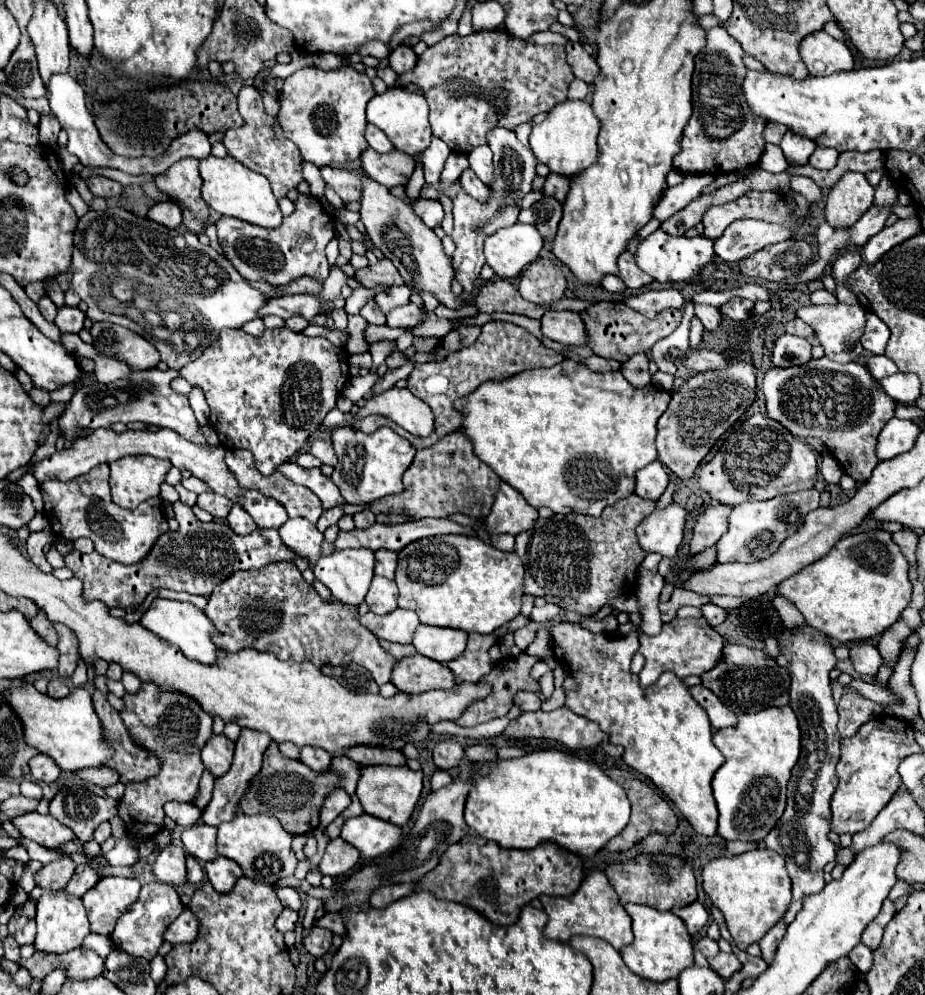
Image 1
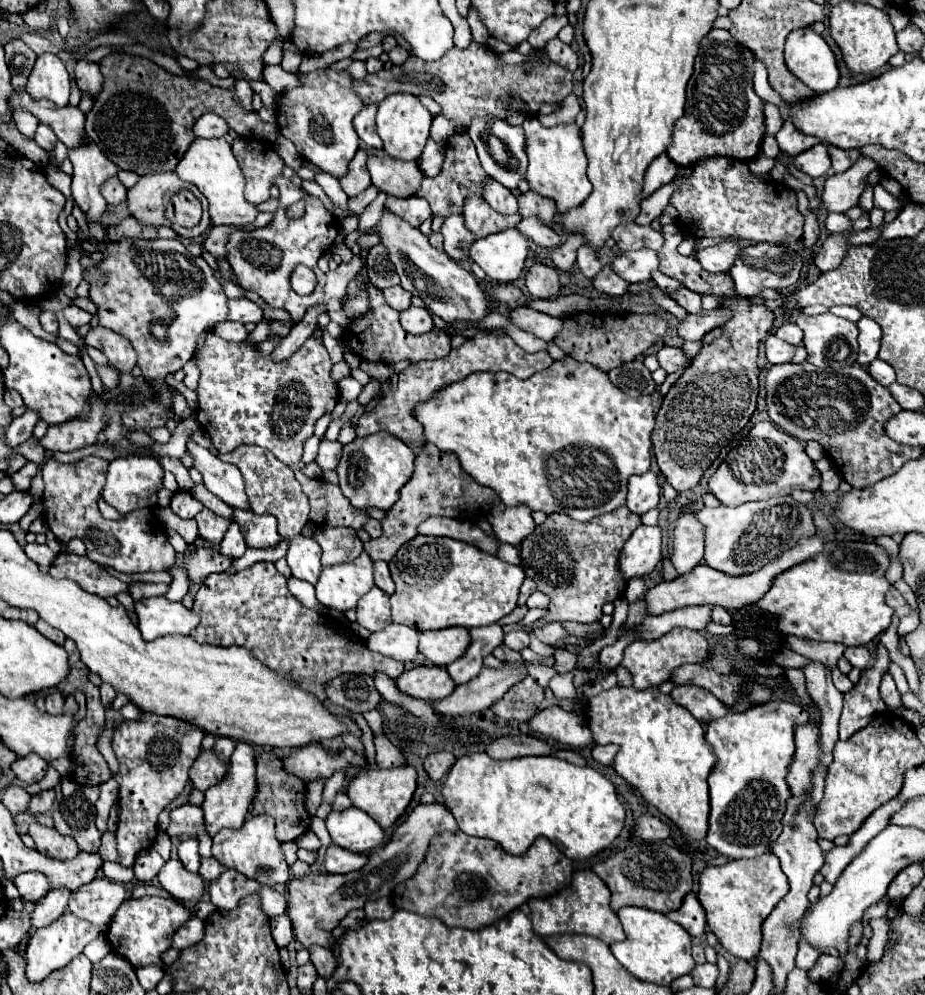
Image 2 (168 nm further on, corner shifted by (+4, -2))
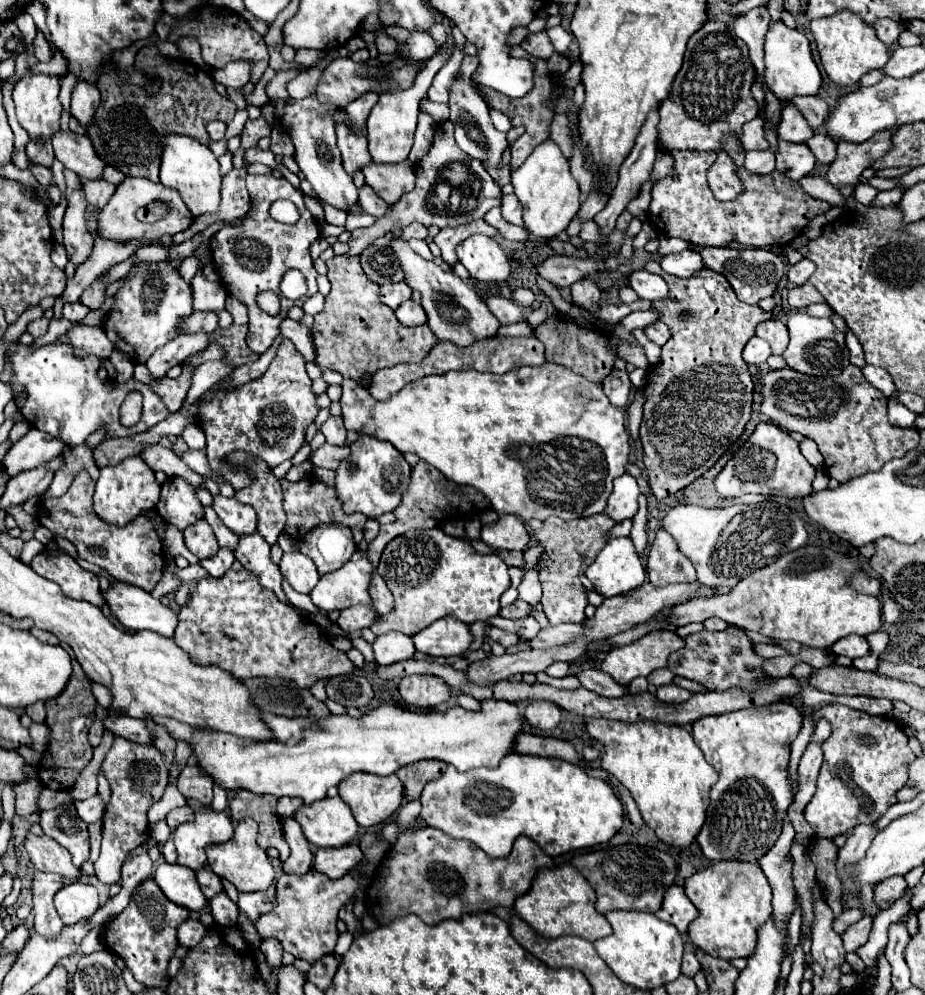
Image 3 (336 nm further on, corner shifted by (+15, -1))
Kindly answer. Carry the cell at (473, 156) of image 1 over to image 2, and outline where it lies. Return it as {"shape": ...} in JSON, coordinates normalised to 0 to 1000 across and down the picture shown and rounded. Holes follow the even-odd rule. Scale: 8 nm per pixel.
{"shape":[[[529,179],[524,185],[524,199],[526,199],[526,205],[539,213],[539,215],[557,215],[559,213],[559,199],[548,191],[544,189],[544,185],[539,185],[537,181]]]}

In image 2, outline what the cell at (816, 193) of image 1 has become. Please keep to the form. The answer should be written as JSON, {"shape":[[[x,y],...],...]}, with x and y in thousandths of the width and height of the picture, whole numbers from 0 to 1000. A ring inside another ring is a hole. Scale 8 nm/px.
{"shape":[[[897,214],[897,219],[894,219],[892,222],[893,229],[898,234],[909,234],[912,232],[918,232],[921,229],[921,222],[918,221],[918,219],[911,215],[911,214]]]}

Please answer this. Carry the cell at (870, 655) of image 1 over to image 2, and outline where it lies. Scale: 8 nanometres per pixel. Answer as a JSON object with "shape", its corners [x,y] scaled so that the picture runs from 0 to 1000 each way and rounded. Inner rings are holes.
{"shape":[[[922,649],[922,651],[914,651],[914,657],[911,657],[924,671],[935,671],[939,661],[942,661],[942,655],[935,651],[935,649]]]}

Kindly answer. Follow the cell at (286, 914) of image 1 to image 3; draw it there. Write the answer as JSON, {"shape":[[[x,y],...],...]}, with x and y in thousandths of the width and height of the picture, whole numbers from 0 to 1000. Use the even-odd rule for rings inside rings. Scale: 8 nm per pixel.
{"shape":[[[283,944],[281,956],[288,960],[288,966],[290,966],[294,972],[303,972],[303,970],[305,970],[305,950],[303,950],[303,946]]]}

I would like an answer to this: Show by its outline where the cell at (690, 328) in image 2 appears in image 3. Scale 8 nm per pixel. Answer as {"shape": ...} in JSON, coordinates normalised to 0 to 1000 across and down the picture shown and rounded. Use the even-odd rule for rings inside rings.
{"shape":[[[709,323],[709,325],[705,325],[705,327],[701,327],[698,331],[696,331],[696,335],[701,337],[701,341],[705,341],[707,345],[711,345],[711,347],[718,347],[726,337],[724,337],[724,331],[716,325],[716,323]]]}

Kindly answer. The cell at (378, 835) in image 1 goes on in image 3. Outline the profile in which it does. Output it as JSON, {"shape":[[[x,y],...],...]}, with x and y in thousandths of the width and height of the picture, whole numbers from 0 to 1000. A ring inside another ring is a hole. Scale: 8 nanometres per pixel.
{"shape":[[[352,801],[329,809],[318,823],[326,829],[331,843],[342,851],[370,851],[385,843],[387,827],[368,801]]]}

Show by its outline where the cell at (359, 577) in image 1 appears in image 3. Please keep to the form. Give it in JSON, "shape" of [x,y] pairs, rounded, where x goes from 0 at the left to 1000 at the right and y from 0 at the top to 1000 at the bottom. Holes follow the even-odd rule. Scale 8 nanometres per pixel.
{"shape":[[[385,554],[381,562],[365,574],[346,580],[344,588],[337,592],[335,602],[344,612],[370,614],[381,608],[398,606],[398,586],[404,570],[398,566],[394,554]]]}

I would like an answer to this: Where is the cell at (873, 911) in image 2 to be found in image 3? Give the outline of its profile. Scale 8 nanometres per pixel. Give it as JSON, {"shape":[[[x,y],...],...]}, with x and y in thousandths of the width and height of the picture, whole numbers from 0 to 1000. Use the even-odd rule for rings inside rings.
{"shape":[[[912,914],[912,918],[902,926],[902,934],[904,934],[904,938],[912,938],[921,928],[925,928],[925,926],[930,926],[934,922],[934,918],[930,916],[930,914]]]}

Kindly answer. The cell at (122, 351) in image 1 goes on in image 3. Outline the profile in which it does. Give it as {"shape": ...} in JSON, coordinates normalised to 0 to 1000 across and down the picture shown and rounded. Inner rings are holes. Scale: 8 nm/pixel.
{"shape":[[[80,327],[74,333],[74,341],[80,349],[91,351],[97,357],[104,357],[106,361],[119,361],[123,347],[115,339],[110,329],[95,329],[95,327]]]}

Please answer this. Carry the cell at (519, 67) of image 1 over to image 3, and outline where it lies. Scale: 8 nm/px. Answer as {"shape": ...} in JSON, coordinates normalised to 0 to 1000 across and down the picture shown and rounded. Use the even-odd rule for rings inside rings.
{"shape":[[[435,57],[422,61],[422,63],[406,63],[404,59],[398,59],[396,63],[383,63],[381,59],[363,59],[359,61],[350,73],[348,79],[344,83],[344,97],[348,102],[361,104],[365,108],[374,108],[376,104],[381,104],[383,99],[387,99],[389,95],[404,91],[404,93],[415,93],[415,91],[432,91],[432,89],[441,89],[448,85],[450,75],[461,67],[461,61],[450,61],[450,63],[439,63]]]}

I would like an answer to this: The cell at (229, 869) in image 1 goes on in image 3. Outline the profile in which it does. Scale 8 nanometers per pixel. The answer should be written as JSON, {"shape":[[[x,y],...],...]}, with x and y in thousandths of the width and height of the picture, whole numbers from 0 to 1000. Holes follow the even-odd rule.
{"shape":[[[242,893],[238,897],[234,897],[225,908],[227,908],[227,916],[231,920],[231,928],[253,930],[257,926],[257,912],[249,906],[249,902],[244,899]]]}

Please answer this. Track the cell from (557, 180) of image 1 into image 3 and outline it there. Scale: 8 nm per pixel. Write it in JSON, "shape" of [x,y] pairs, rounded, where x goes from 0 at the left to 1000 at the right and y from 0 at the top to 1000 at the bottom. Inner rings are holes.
{"shape":[[[545,196],[545,198],[543,198],[543,218],[545,218],[549,224],[566,228],[564,214],[566,214],[566,210],[564,210],[562,202],[558,200],[558,196]]]}

